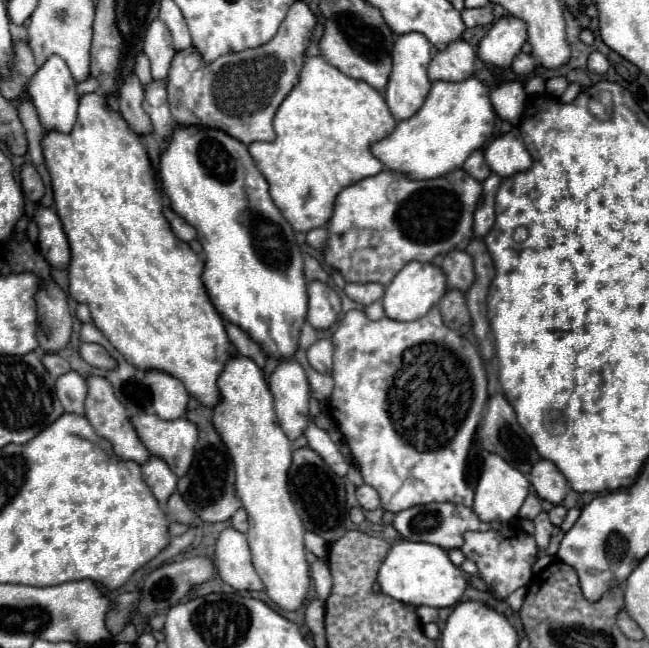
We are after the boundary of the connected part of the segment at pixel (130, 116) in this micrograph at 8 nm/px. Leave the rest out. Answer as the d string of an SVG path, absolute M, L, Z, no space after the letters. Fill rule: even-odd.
M131 74L123 80L123 86L121 86L119 112L137 136L151 134L151 120L145 114L145 110L141 108L141 104L143 104L143 86L139 84L137 76Z

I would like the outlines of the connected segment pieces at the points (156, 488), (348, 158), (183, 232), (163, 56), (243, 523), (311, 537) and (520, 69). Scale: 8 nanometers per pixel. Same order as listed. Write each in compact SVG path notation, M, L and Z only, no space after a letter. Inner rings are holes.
M153 456L149 462L145 462L141 466L141 472L143 472L143 480L151 488L153 496L157 498L157 502L161 506L165 506L167 500L169 500L169 496L175 492L177 476L171 472L171 468L167 466L167 462L163 462L157 456Z
M307 56L299 70L299 82L293 86L275 114L273 126L277 138L273 142L249 144L249 152L257 168L269 182L269 194L273 202L297 232L309 232L311 228L325 226L333 214L333 200L337 192L367 176L375 176L383 168L381 162L369 152L369 146L381 138L352 109L347 99L347 78L335 66L327 64L323 56Z
M165 208L165 218L169 220L169 224L171 224L171 228L179 240L191 242L197 236L197 230L191 224L187 224L185 220L181 220L181 216L177 216L171 208Z
M153 20L153 24L149 24L147 34L145 34L145 42L143 42L143 52L147 54L147 58L151 62L153 80L165 82L167 74L169 74L171 60L175 56L175 50L171 44L169 30L165 28L165 24L161 20Z
M239 508L233 518L231 518L231 526L239 532L247 532L247 512L243 508Z
M305 534L305 546L317 558L327 558L327 554L329 554L329 544L321 536L317 536L317 534Z
M523 52L517 54L515 60L513 60L511 70L513 70L517 76L527 76L527 74L531 74L531 72L535 70L535 60L533 60L533 56L531 56L531 54L523 54Z

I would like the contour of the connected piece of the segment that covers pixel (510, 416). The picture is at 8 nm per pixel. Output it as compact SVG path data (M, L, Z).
M495 394L489 398L489 404L487 404L487 412L483 416L483 424L479 426L477 430L477 438L481 442L481 446L491 452L491 454L497 454L501 456L505 462L513 464L513 468L517 468L519 472L523 472L525 476L531 472L533 464L537 464L539 454L537 450L533 448L533 442L529 440L529 436L525 434L525 430L517 424L517 418L515 418L515 412L511 408L511 404L505 400L503 394Z

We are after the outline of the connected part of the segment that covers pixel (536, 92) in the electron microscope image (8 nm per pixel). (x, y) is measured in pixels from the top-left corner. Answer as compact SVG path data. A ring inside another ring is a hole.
M537 76L535 78L529 78L527 84L525 84L525 90L531 96L541 96L545 92L545 82L541 78L537 78Z

